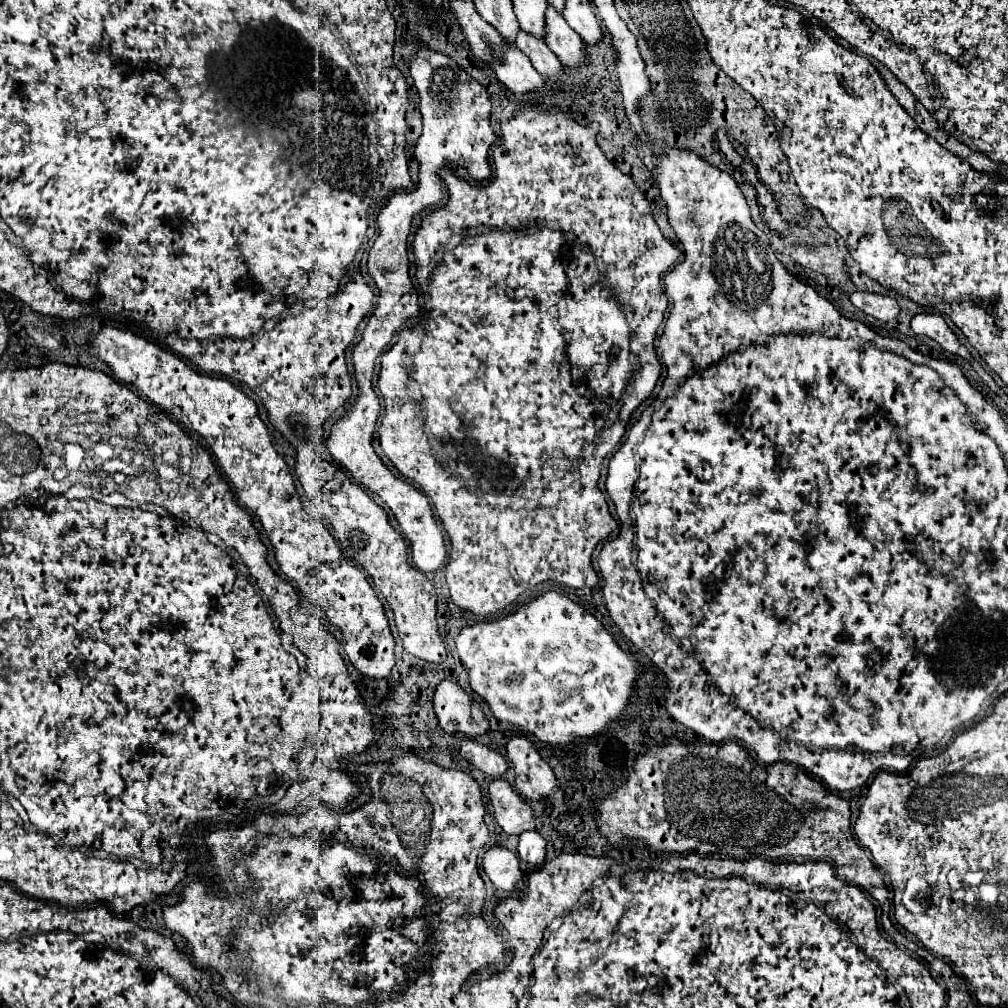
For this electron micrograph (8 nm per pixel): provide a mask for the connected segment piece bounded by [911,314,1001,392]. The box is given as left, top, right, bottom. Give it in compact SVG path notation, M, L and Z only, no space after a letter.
M917 314L911 318L911 328L915 334L923 334L923 336L929 336L933 338L945 352L951 352L951 354L957 354L965 360L969 360L969 364L977 370L977 374L981 376L981 380L993 390L993 392L1001 392L999 386L995 384L995 380L981 368L981 364L969 354L969 350L957 340L957 336L953 334L953 330L945 324L943 316L941 314Z

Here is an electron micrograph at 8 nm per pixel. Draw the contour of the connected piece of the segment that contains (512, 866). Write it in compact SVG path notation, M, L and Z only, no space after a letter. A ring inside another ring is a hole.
M495 846L483 858L483 870L493 882L495 890L505 894L515 894L523 886L523 872L519 868L519 858L507 850Z

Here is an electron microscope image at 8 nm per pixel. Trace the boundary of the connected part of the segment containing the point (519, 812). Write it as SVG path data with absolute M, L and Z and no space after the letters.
M499 778L489 786L489 798L495 812L495 822L509 836L519 836L527 830L535 830L535 816L529 802L513 790L513 786Z

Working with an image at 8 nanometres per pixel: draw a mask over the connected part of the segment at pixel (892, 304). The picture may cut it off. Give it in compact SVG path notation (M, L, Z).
M853 292L851 302L855 308L859 308L861 312L865 312L865 314L881 320L881 322L889 322L899 314L899 304L891 296L879 296L879 294L869 294L869 292Z

